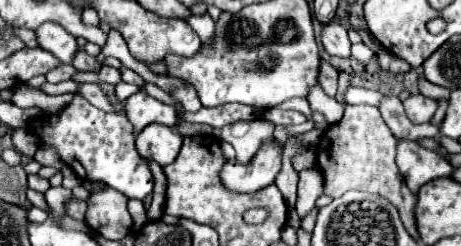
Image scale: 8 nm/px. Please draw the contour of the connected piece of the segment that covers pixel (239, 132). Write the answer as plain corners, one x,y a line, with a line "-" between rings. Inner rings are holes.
252,120
252,122
236,122
224,130
216,130
220,140
226,140
236,150
236,162
248,164
252,156
256,156
258,148
274,136
274,126
266,120

